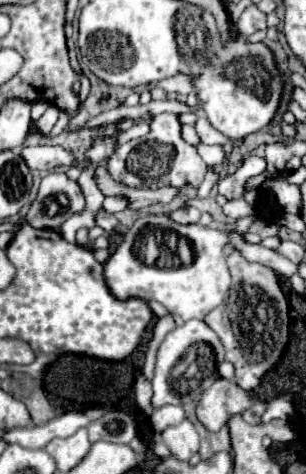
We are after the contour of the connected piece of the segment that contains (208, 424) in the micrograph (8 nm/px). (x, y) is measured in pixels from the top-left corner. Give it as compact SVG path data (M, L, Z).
M219 378L203 392L197 406L197 418L207 430L217 432L233 414L245 412L251 404L249 392L239 388L233 380Z

